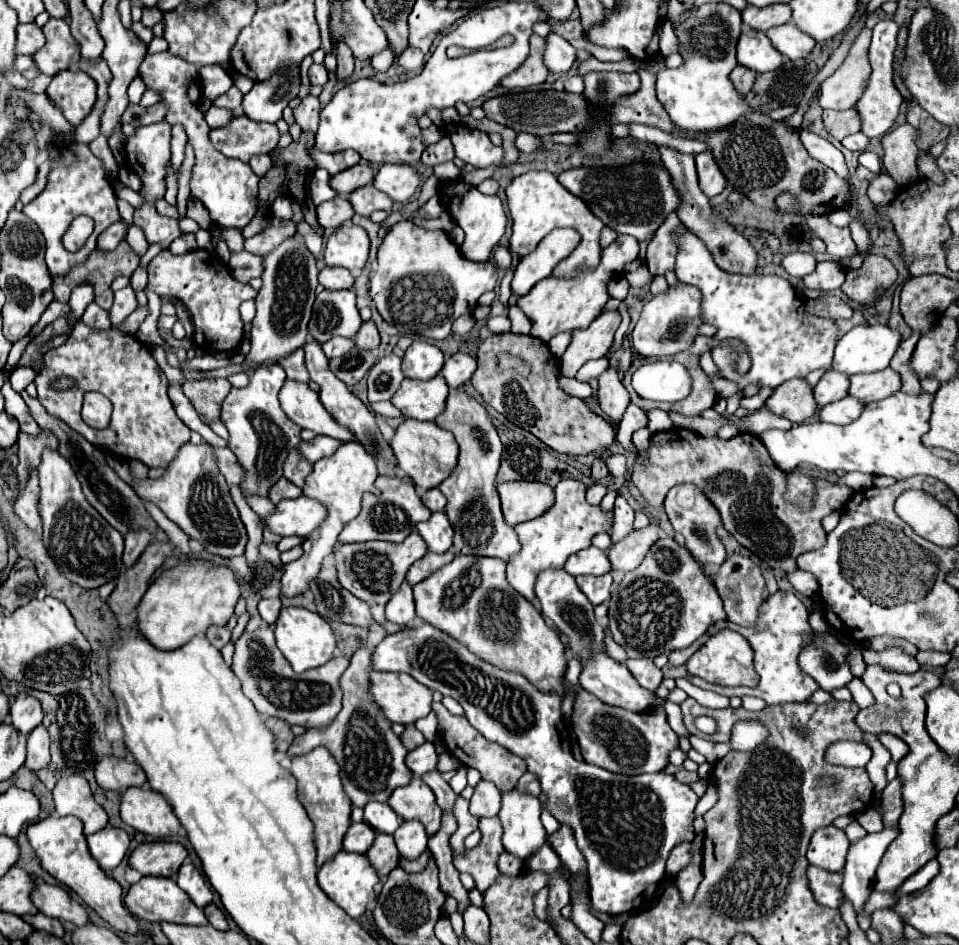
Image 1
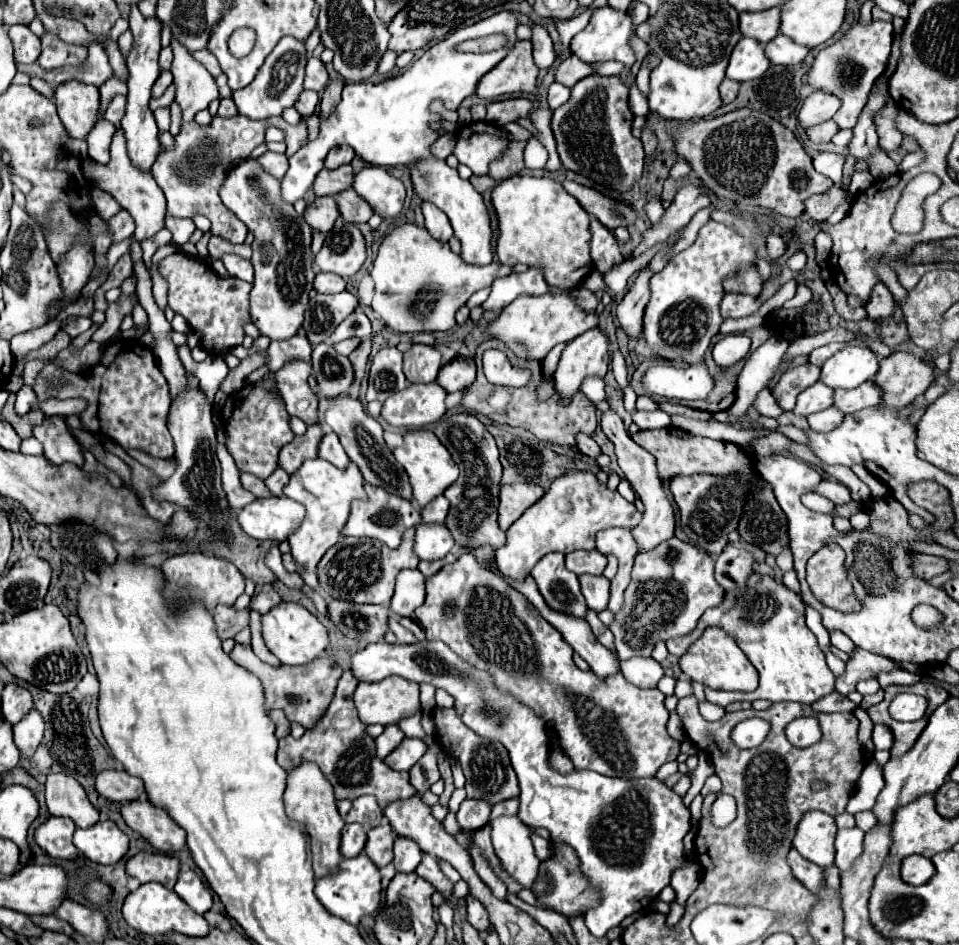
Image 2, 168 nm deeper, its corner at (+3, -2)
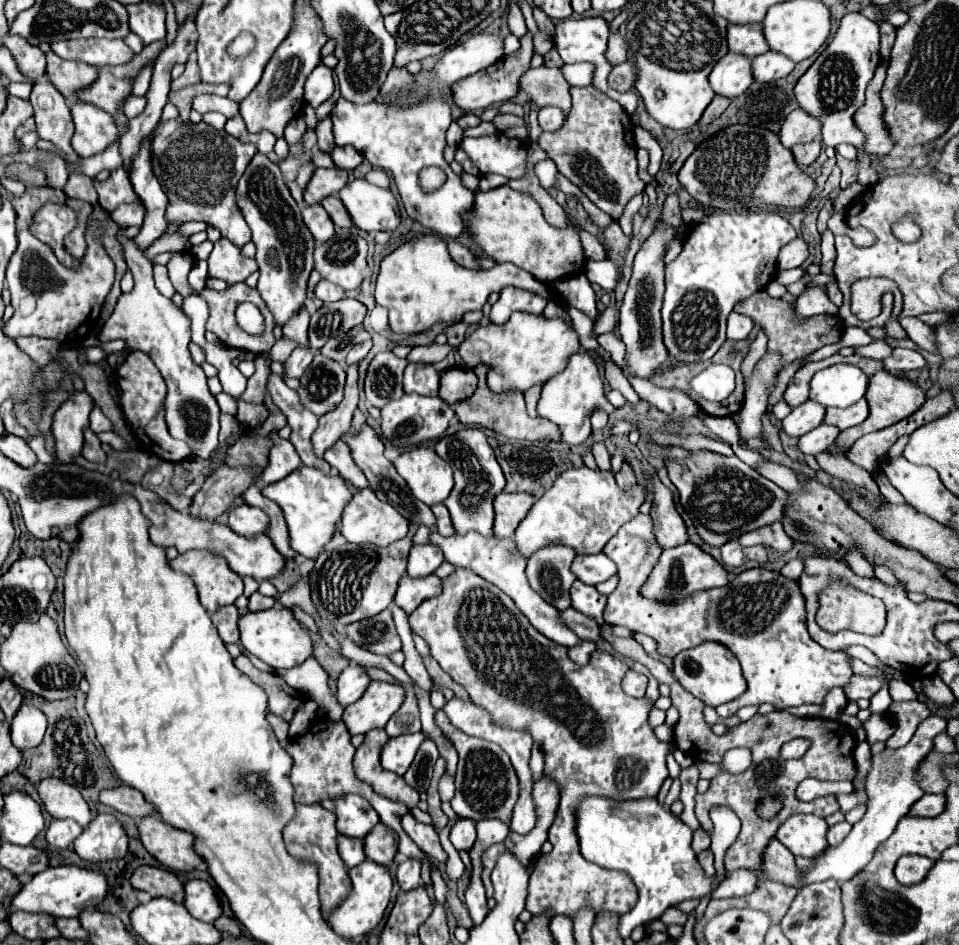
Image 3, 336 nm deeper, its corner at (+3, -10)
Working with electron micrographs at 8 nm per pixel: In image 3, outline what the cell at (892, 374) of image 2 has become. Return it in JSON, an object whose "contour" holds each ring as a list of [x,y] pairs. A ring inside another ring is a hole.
{"contour":[[[876,372],[876,374],[870,378],[870,384],[868,384],[868,390],[866,390],[866,396],[864,396],[864,398],[868,400],[870,416],[868,416],[862,424],[840,432],[838,438],[836,438],[838,448],[850,450],[852,444],[854,444],[858,438],[862,438],[864,434],[870,434],[870,432],[882,430],[882,428],[888,428],[888,426],[904,420],[906,416],[914,414],[914,412],[924,404],[924,400],[926,400],[924,392],[922,392],[916,384],[912,384],[912,382],[906,380],[906,378],[898,378],[898,376],[890,374],[890,372]]]}

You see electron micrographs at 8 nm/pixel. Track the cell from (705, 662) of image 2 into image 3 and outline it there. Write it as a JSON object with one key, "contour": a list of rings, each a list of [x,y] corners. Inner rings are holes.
{"contour":[[[704,642],[700,646],[676,654],[672,672],[684,690],[688,690],[694,698],[702,700],[706,706],[714,706],[714,708],[742,696],[748,688],[738,658],[724,644],[718,642]]]}

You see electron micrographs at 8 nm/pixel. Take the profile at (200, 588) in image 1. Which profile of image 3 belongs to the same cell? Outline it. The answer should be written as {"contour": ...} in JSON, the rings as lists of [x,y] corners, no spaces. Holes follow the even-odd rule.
{"contour":[[[188,550],[184,554],[178,554],[178,558],[174,558],[170,562],[170,566],[174,570],[180,570],[184,574],[190,574],[196,590],[198,590],[198,596],[202,598],[202,606],[214,614],[220,606],[228,606],[228,604],[234,604],[238,596],[242,596],[242,590],[244,590],[244,582],[242,582],[242,576],[238,576],[230,566],[228,562],[218,556],[216,552],[210,552],[210,550]]]}

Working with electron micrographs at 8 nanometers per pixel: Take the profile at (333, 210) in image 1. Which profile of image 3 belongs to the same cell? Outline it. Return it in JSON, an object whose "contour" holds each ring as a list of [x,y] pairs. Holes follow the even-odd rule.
{"contour":[[[320,204],[304,206],[302,208],[302,218],[304,218],[304,224],[308,226],[308,230],[312,232],[314,240],[326,242],[334,234],[334,222],[330,220],[328,212]]]}

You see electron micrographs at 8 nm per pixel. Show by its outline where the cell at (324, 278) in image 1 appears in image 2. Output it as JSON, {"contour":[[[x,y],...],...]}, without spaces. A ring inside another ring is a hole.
{"contour":[[[320,272],[316,274],[316,292],[320,294],[338,294],[346,290],[346,280],[338,274],[326,274],[326,272]]]}

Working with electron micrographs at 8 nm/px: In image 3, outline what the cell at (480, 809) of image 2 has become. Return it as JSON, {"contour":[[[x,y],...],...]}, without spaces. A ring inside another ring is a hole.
{"contour":[[[460,820],[454,824],[450,830],[450,842],[454,844],[456,850],[470,850],[476,840],[476,822],[474,820]]]}

